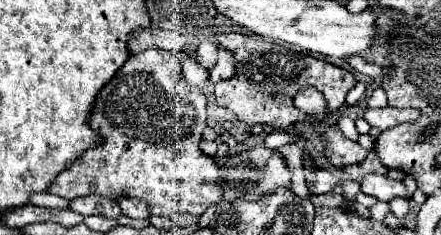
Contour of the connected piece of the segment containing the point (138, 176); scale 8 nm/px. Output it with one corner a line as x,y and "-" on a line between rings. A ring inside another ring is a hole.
147,49
139,55
131,55
131,59
115,73
111,83
107,83
99,93
89,119
91,129
101,133
103,143
87,149
79,161
59,173
59,177
49,185
49,191
65,199
101,195
117,201
119,197
137,197
147,201
151,215
161,217
177,217
181,213
203,215
203,211
209,205
219,203
223,195
215,161
199,149
205,119
207,99
199,87
187,83
177,55
161,49

